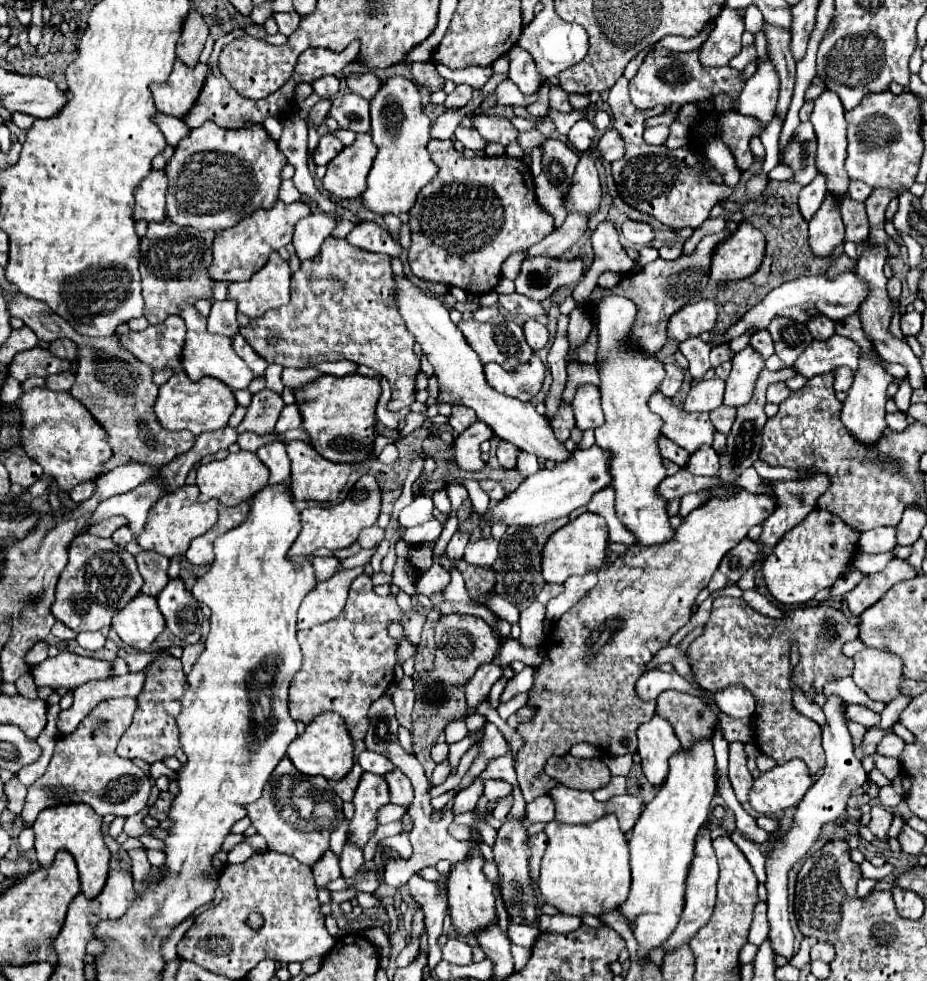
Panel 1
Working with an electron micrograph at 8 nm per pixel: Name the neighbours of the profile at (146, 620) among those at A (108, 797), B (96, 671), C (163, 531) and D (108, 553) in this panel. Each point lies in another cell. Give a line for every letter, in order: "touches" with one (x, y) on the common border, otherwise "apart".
A: apart
B: apart
C: apart
D: touches (123, 608)

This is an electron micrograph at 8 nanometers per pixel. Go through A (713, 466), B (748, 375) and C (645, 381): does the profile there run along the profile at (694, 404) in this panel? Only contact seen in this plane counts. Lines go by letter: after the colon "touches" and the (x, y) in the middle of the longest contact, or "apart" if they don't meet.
A: apart
B: touches (723, 392)
C: apart

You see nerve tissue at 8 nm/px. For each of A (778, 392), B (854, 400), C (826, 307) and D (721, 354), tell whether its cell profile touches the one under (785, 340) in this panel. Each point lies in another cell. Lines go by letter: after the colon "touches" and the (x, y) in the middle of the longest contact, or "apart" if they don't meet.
A: apart
B: apart
C: touches (779, 316)
D: apart

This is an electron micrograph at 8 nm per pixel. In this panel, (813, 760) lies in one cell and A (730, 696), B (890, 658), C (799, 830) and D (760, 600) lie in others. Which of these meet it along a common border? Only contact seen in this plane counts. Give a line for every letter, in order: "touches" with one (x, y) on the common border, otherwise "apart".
A: touches (745, 689)
B: touches (852, 666)
C: touches (823, 747)
D: touches (759, 612)

